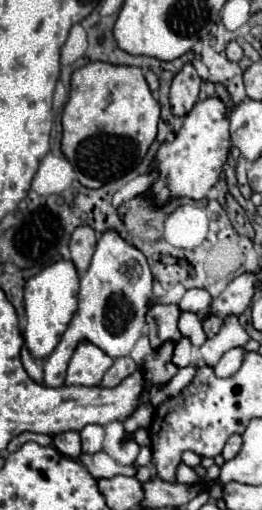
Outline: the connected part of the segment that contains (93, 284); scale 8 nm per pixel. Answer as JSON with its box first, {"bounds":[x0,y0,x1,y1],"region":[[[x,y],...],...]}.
{"bounds":[44,230,152,388],"region":[[[116,230],[102,232],[92,262],[86,274],[80,276],[78,310],[72,316],[60,344],[54,348],[48,360],[44,360],[44,384],[52,388],[64,384],[70,356],[80,340],[94,342],[112,358],[128,356],[146,328],[144,316],[150,300],[152,300],[152,272],[148,268],[146,256],[130,242],[126,242]]]}

